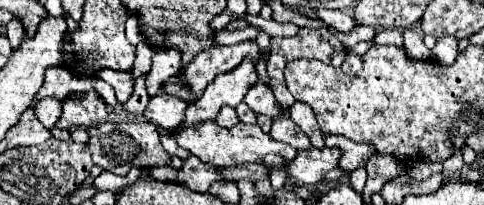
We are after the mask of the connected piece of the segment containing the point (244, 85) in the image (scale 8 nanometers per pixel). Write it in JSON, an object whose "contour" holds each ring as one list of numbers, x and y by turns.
{"contour":[[244,59,244,63,240,63,240,67,236,67,236,71,218,75,204,89,204,95,196,103,188,105,184,123,214,121,222,105,236,107,256,81,258,81,258,77,256,77,256,69,254,69,252,61]]}

